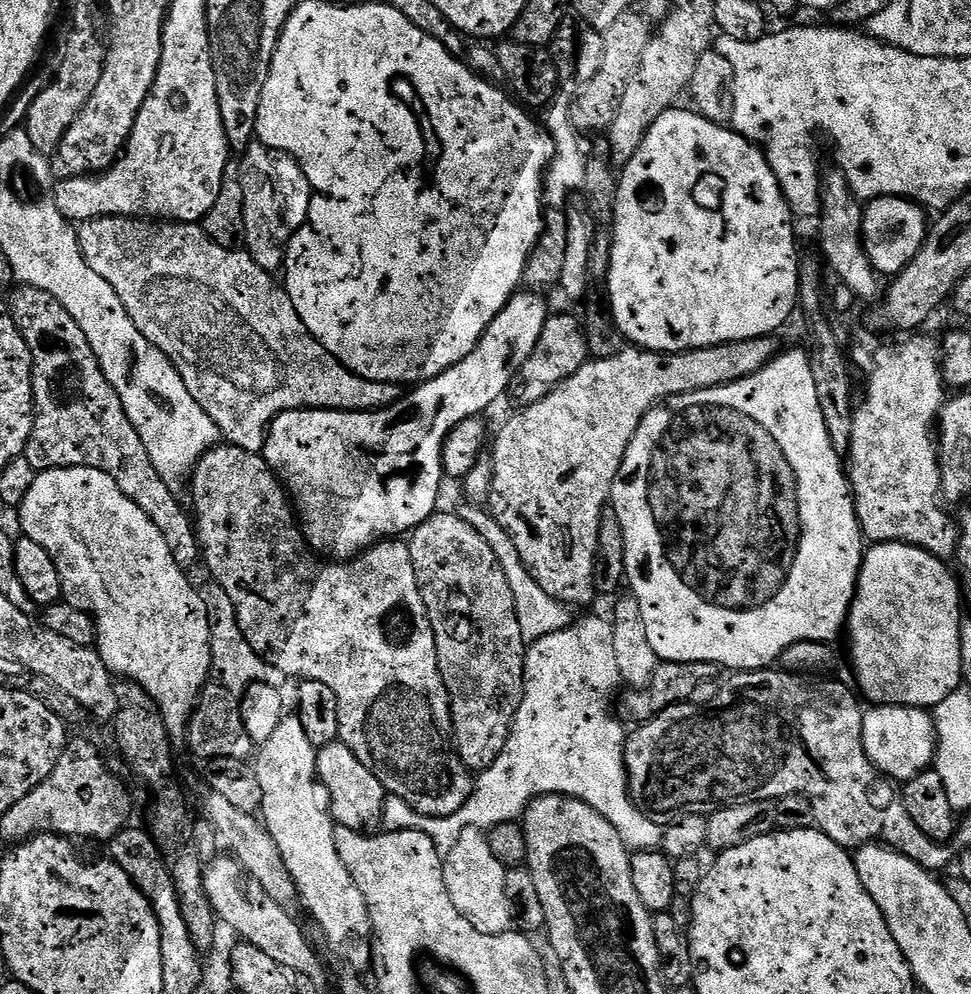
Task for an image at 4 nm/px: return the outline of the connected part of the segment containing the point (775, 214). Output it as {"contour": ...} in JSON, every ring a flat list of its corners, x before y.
{"contour":[[673,106,669,108,667,112,663,112,662,115,660,115,658,122,654,122,654,126,650,126,650,130,646,134,642,146,638,146,638,154,634,154,634,158,630,158,630,162,623,165,622,171,618,176,618,183,616,186,616,209,614,210,614,218,612,219,613,225,610,229,610,235,612,235,612,253,608,256,608,304,612,307,610,318,615,322,621,337,623,337,629,345,642,348,646,352,689,352,692,348,709,348,710,346,725,344,726,342,734,342,735,340,753,340,759,336,770,336,779,333,779,328,791,318,792,311,797,311,798,297,800,294,801,257,799,255,796,256,796,232,792,229,794,213,792,207,786,202,782,190,778,186,778,178,774,178,774,170,770,170,770,162,764,157,764,153,761,152,752,141,747,140,740,132,723,124,715,124,714,121,707,120,705,116,700,115,700,113,695,110,689,110,689,112,687,112,686,109,680,107,681,106]]}

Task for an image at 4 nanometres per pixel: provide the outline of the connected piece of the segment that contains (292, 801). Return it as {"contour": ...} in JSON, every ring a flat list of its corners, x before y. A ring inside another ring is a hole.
{"contour":[[296,714,285,715,278,730,274,730,274,735,270,737,270,742,259,745,254,756,258,786,262,786,262,806,259,815,262,817,262,823,268,828,270,838,274,838,282,854,282,862,286,862,286,870,290,870,290,878,294,878,299,903,304,903,308,907,309,914,324,931,329,950,351,971,364,974,372,967,372,923,368,903,366,898,362,898,362,890,358,890,354,878,350,878,350,870,346,870,338,854,338,848,334,846,334,834,338,825,332,819,330,794,316,772,317,751,304,728,303,719]]}

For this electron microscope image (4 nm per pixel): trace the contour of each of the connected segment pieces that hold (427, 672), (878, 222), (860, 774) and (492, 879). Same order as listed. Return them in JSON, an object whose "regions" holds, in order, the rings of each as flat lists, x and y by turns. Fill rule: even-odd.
{"regions":[[[231,446,214,447,205,456,200,457,196,467,192,469,191,484,193,508,191,511,194,513,194,527,200,541,203,563,208,563,208,568,212,571,211,579,220,584,222,590,226,590,226,594,230,594,230,602,234,602,238,626,246,642,250,642,253,650,266,662,270,662,270,666,282,670,284,677,296,676,297,681,322,682,330,686,330,690,334,690,340,727,339,743,354,750,354,758,358,758,358,762,362,762,362,766,366,766,366,770,370,770,370,774,374,774,374,778,382,782,387,795,402,798,415,812,423,816,449,816,459,810,470,798,474,787,474,776,460,761,460,755,456,752,452,738,452,706,448,703,448,691,438,670,438,650,434,642,434,630,430,626,428,611,422,602,418,578,414,574,414,562,410,558,407,543,400,538,384,538,373,544,371,548,365,548,359,556,353,556,351,560,329,562,321,558,309,548,284,485,259,452,247,452]],[[879,196,877,200,867,201,864,208,864,221,860,235,864,237,864,253,870,258,872,267,881,277,891,278,901,272,909,262,918,254,924,245,924,238,928,234,929,221,924,221,925,209,917,201,909,200,903,196]],[[783,670,735,673,730,678,724,686,722,684,717,689,715,698,710,702,706,704,685,702,670,706,666,710,662,710,662,714,658,714,654,719,647,720,645,724,639,725,635,729,636,733,633,736,631,733,625,739,624,771,626,773,628,795,632,797,632,801,646,815,653,818,661,818,660,816,668,816,667,818,698,816,711,813,717,808,723,808,730,804,745,804,751,800,771,800,775,802,784,796,805,796,808,800,812,801,812,805,814,806,816,827,821,832,825,832,831,840,838,842,838,846,855,850,861,848,863,844,875,844,879,842,881,845,890,847,896,852,906,854,914,862,918,862,933,874,940,874,940,871,951,860,953,863,954,852,952,856,951,847,948,844,939,844,930,838,926,838,926,834,922,834,922,830,918,830,918,826,914,826,914,818,910,818,910,814,906,814,906,806,904,805,901,789,891,779,882,779,880,769,872,763,871,758,866,754,866,750,864,749,865,709,863,707,860,708,860,704,862,705,861,697,853,689,852,693,846,685,835,684,832,680,826,681,825,684,812,684,816,682,799,674]],[[467,828,458,834,458,842,443,857,444,881,450,902,482,934,503,936,513,927,510,906,506,902,506,869,490,851,487,835,479,828]]]}

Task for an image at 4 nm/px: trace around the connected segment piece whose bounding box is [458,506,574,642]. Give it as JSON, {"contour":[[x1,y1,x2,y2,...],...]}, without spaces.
{"contour":[[480,506,468,507,472,508,459,509,458,514,467,524,474,526,474,530,478,530,478,534,482,534,482,538,486,538,486,542,490,542,490,546,506,574,506,582,510,582,510,590,514,590,514,610,518,614,518,626,522,628,524,641,541,640,550,634,558,634,558,630,569,628,574,622,573,609,560,600,550,598,550,594,546,594,546,590,542,590,542,586,538,586,538,582,534,582,534,578,526,570,522,558,518,558,518,550,514,546,510,534,506,534,504,527,492,517,491,511]]}

